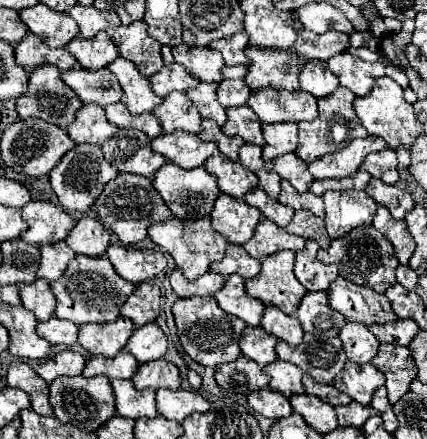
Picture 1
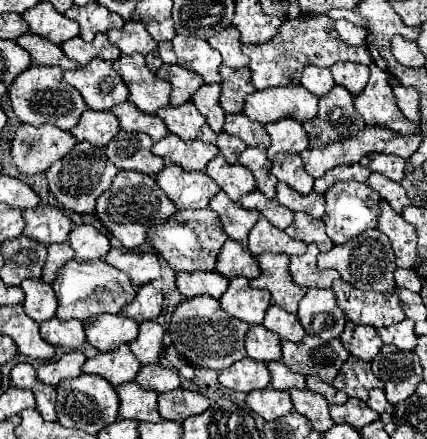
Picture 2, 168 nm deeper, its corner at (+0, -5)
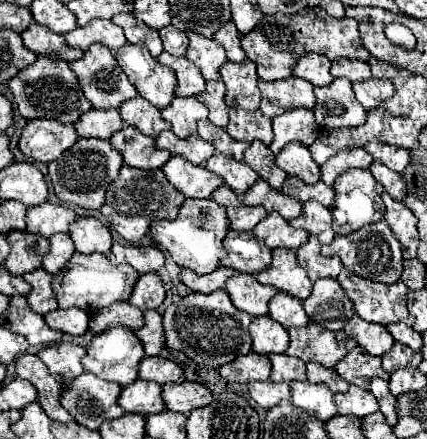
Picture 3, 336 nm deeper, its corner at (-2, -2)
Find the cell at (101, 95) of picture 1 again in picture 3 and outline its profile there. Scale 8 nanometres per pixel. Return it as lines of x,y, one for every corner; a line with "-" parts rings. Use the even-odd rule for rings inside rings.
91,44
91,48
83,54
83,58
71,62
69,66
77,74
79,86
83,90
83,94
87,96
87,100
93,104
93,108
99,108
99,110
119,108
125,100
137,96
135,86
129,82
125,72
119,68
119,64
117,64
115,56
111,54
111,50
103,48
103,44

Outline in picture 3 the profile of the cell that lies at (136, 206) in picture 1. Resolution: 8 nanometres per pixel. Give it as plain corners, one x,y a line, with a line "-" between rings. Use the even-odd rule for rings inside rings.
123,166
117,180
107,188
105,204
101,206
101,214
111,222
113,230
125,238
129,244
137,244
149,230
153,220
173,220
177,216
177,208
183,204
185,196
177,192
161,170
139,170
131,166

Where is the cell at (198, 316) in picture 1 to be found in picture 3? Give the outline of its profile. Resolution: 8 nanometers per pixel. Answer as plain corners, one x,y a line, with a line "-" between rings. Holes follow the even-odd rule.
215,290
211,294
191,292
179,302
171,304
163,316
163,330
169,348
181,350
189,360
201,368
217,368
227,362
233,362
239,354
251,352
249,324
251,316
239,312
225,290

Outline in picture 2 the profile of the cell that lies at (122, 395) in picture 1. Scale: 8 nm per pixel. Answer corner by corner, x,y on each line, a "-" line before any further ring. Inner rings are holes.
123,383
117,387
117,395
121,399
119,417
121,419
137,419
137,421
159,421
161,415
157,411
157,393
143,389
139,383

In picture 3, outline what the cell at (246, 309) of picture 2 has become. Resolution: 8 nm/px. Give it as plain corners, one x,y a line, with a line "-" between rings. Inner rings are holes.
235,274
227,280
225,286
231,302
235,308
247,312
249,316
265,316
269,300
277,294
275,286
263,286
255,280
255,276

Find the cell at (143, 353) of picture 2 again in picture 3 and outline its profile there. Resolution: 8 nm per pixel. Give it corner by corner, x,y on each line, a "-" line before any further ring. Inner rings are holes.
147,310
143,314
145,326
135,330
135,336
141,340
145,356
159,356
165,348
163,340
163,326
161,326
161,314
157,310

